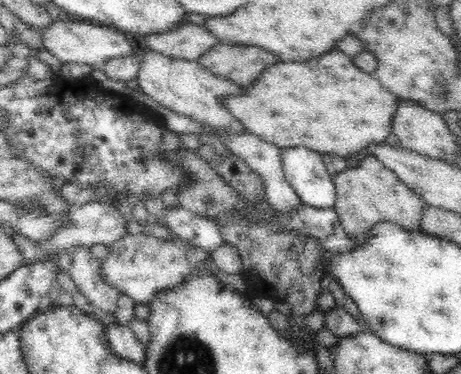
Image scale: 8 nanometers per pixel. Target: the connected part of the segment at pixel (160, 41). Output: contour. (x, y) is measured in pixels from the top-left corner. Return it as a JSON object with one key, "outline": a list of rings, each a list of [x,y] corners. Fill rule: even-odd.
{"outline":[[[187,21],[172,31],[160,35],[146,35],[144,43],[162,55],[197,62],[204,52],[211,50],[214,45],[220,45],[216,37],[203,26]]]}

